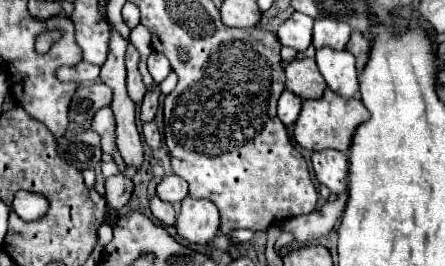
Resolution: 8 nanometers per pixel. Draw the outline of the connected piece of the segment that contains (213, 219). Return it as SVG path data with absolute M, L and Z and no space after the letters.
M187 196L181 202L175 228L177 234L187 242L207 244L209 240L213 240L219 228L219 210L209 200L197 200Z

